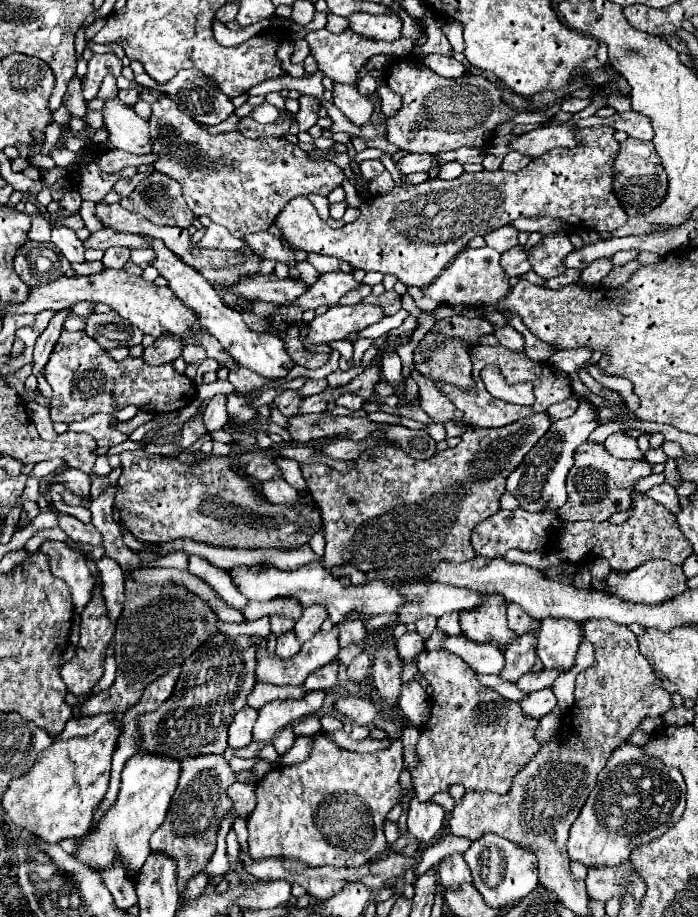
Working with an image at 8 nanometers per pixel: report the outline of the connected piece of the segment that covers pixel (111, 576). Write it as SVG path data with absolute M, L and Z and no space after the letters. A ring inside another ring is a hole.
M104 557L102 561L98 561L98 573L102 581L102 595L108 607L108 617L112 619L112 623L116 623L124 607L124 571L114 559Z

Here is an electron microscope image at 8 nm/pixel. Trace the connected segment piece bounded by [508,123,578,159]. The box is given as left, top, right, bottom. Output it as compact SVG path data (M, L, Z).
M544 125L536 127L530 133L512 137L508 147L512 151L518 151L530 159L544 155L546 151L554 147L576 147L578 141L574 139L574 129L566 125Z

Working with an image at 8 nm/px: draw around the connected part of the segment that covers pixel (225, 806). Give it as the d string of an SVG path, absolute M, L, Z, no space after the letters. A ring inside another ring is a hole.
M204 755L194 759L184 759L180 769L180 779L176 793L172 797L168 815L158 831L150 839L152 851L162 851L178 861L178 889L182 891L188 877L198 875L208 863L216 849L216 837L220 823L228 811L232 811L232 799L228 797L228 787L236 781L236 771L224 755Z

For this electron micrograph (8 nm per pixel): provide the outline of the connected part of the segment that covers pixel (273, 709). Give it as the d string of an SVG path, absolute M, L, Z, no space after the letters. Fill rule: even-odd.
M324 691L306 693L300 699L286 699L286 701L270 701L260 709L260 715L254 725L254 739L256 741L272 741L282 727L296 723L308 715L314 715L324 701Z

